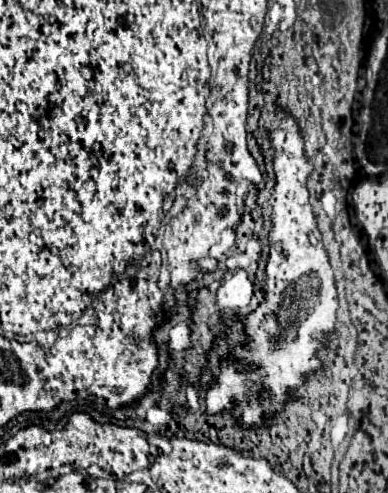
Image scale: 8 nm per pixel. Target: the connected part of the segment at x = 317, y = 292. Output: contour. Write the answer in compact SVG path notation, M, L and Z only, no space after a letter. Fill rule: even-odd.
M277 108L275 114L267 118L265 126L271 132L287 132L285 152L281 156L273 154L277 184L271 196L273 230L269 234L271 256L265 276L265 302L253 314L243 318L245 330L251 336L251 346L235 348L233 356L239 360L239 364L223 362L217 382L207 392L209 414L233 408L233 416L237 416L243 426L263 424L265 416L273 418L287 400L287 390L301 386L305 374L319 368L319 360L315 356L321 348L319 336L335 328L337 312L337 290L333 282L333 272L315 224L307 192L307 176L313 166L303 156L303 140L297 122ZM245 362L255 364L255 372L241 372ZM261 388L267 388L267 392L273 394L273 402L257 400L257 392Z

